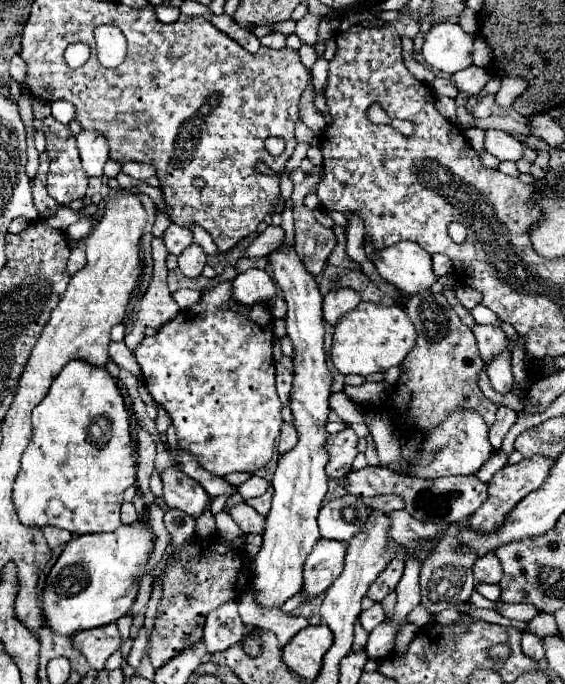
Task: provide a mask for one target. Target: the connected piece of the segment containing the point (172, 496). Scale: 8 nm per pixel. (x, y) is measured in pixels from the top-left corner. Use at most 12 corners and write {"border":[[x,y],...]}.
{"border":[[168,468],[164,500],[192,518],[208,510],[210,496],[182,470]]}

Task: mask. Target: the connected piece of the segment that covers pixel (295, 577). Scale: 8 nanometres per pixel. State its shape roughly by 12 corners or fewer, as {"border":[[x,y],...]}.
{"border":[[294,244],[270,254],[296,348],[298,444],[280,458],[254,590],[302,590],[326,496],[322,294]]}

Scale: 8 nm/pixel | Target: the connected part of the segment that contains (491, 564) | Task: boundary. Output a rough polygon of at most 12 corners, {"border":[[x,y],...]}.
{"border":[[490,554],[474,564],[478,582],[498,584],[502,578],[500,560]]}

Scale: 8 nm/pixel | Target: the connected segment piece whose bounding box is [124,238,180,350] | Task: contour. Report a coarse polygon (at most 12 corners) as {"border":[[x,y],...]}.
{"border":[[152,242],[154,272],[140,302],[134,328],[124,338],[130,350],[146,326],[158,330],[180,312],[166,286],[168,250]]}

